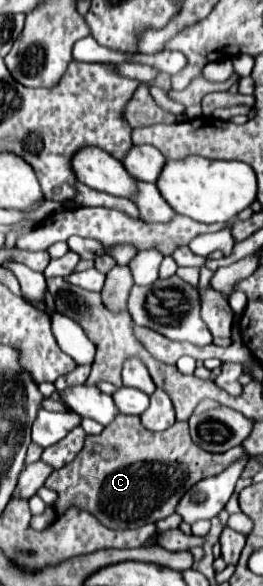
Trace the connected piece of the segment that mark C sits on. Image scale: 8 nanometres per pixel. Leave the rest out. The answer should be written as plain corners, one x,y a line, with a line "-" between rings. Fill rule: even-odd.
118,414
102,434
86,436
80,454
64,468
54,470
46,480
46,488
58,494
54,502
58,516
66,508
76,506
90,512
106,528
126,530
170,516
190,486
202,478
220,474
242,456
246,452
240,446
224,454
204,452
190,440
186,422
176,422
164,432
150,432
140,424
138,416

